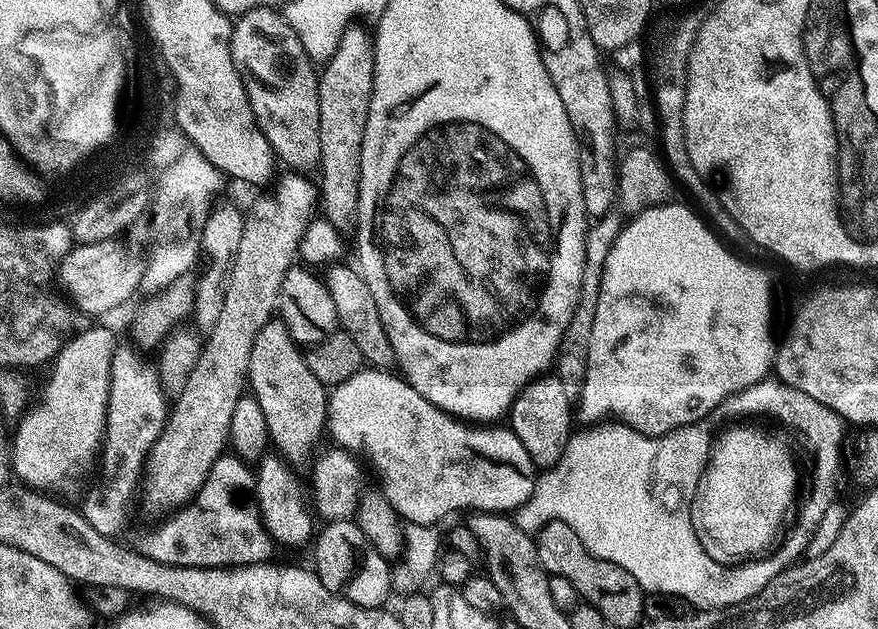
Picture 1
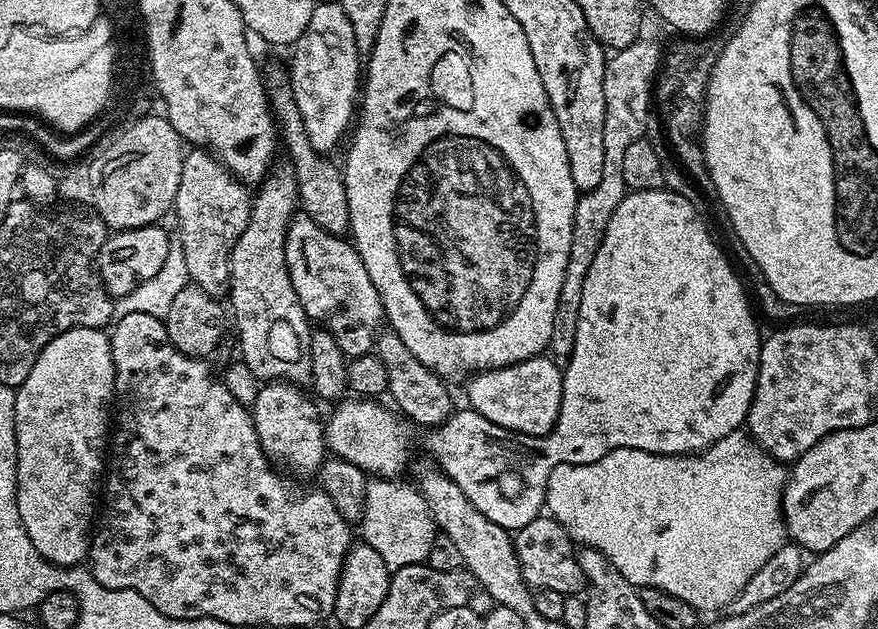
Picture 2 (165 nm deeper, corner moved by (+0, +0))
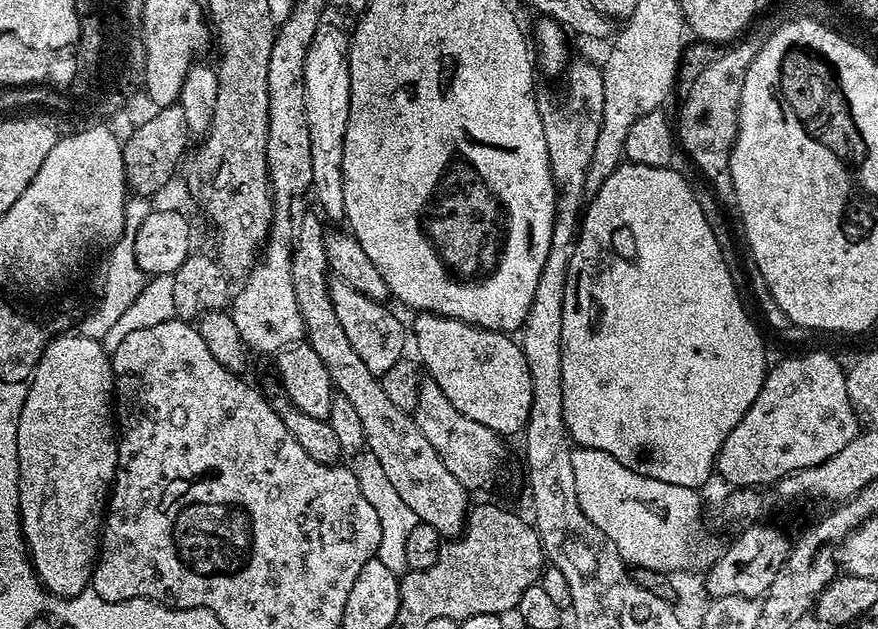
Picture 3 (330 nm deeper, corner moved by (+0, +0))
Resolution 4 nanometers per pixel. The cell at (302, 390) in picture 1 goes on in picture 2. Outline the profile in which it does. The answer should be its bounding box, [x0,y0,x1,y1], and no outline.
[228,162,312,386]

